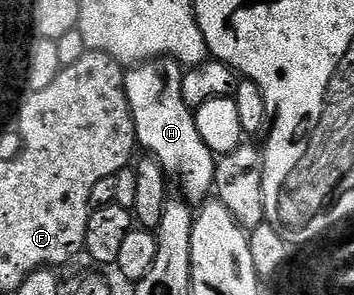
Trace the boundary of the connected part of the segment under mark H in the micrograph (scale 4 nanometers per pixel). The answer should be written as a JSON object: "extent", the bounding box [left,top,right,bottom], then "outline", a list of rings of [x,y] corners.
{"extent":[125,58,217,205],"outline":[[[159,58],[146,59],[143,63],[130,66],[125,71],[125,96],[131,109],[131,117],[137,134],[137,146],[148,158],[154,161],[165,170],[166,176],[174,184],[181,186],[180,194],[186,203],[190,205],[201,205],[214,194],[213,178],[217,164],[215,156],[207,145],[203,145],[203,137],[199,137],[199,129],[195,129],[194,108],[183,101],[183,74],[182,64],[173,59]]]}

